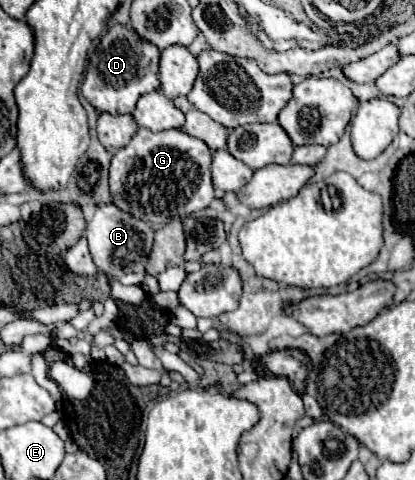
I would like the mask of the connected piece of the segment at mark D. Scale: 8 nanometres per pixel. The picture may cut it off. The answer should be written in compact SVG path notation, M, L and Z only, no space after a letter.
M115 25L103 35L99 49L89 59L81 93L97 111L105 111L111 115L133 113L135 103L141 95L159 89L157 69L159 49L155 49L155 45L147 45L147 41L139 41L139 37L131 33L131 29Z

